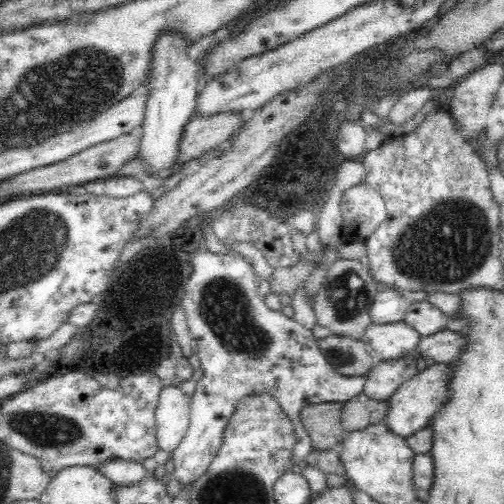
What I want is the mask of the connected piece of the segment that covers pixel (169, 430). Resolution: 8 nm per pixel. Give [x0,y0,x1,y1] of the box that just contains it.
[155,385,190,452]

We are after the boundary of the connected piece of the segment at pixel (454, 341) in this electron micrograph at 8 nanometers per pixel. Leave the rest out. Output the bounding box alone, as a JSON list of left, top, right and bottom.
[402,328,464,364]

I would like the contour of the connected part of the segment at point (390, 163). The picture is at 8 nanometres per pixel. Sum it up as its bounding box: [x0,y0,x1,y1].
[365,110,503,293]

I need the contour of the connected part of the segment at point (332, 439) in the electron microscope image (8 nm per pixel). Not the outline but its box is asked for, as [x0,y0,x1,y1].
[301,401,345,450]

